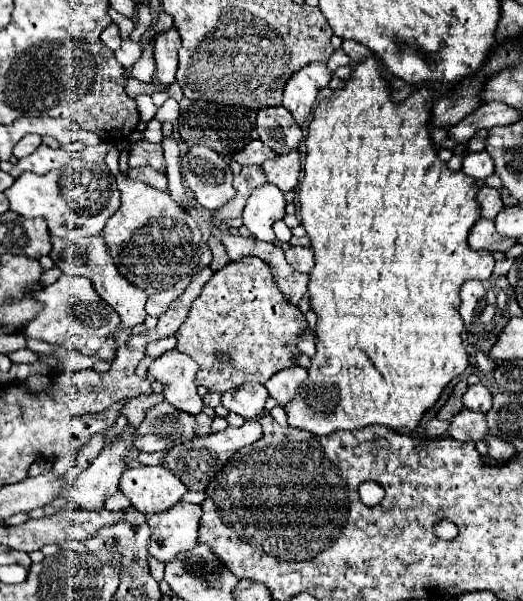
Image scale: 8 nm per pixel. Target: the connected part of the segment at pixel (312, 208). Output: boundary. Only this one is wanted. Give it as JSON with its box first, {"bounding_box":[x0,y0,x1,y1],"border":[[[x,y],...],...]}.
{"bounding_box":[283,59,495,435],"border":[[[365,59],[363,63],[355,65],[355,67],[353,67],[353,75],[351,75],[351,79],[347,79],[345,87],[343,87],[343,89],[335,89],[331,97],[319,101],[319,105],[317,105],[315,111],[313,111],[313,119],[311,119],[311,123],[309,123],[309,135],[307,135],[307,139],[305,139],[305,169],[303,169],[305,175],[303,175],[301,187],[299,187],[299,215],[301,215],[301,225],[303,225],[305,231],[307,231],[307,237],[309,237],[309,241],[311,241],[311,249],[313,249],[313,255],[315,255],[315,267],[313,267],[311,273],[309,273],[309,275],[311,275],[311,281],[309,281],[309,301],[311,301],[311,309],[317,313],[317,325],[315,325],[317,351],[315,351],[315,355],[311,357],[311,367],[307,369],[307,373],[309,373],[307,385],[299,385],[295,397],[293,397],[283,409],[285,409],[285,413],[287,413],[287,423],[289,423],[291,427],[305,429],[305,431],[311,431],[311,433],[315,433],[315,435],[329,435],[329,433],[335,433],[337,429],[361,429],[361,427],[369,427],[369,425],[383,425],[383,427],[389,427],[389,429],[409,429],[409,431],[415,431],[417,425],[419,425],[419,421],[421,421],[421,417],[425,415],[427,409],[431,409],[431,407],[437,403],[437,399],[439,399],[439,395],[443,393],[443,389],[447,387],[447,383],[449,383],[451,379],[459,377],[459,375],[467,369],[467,365],[469,365],[469,363],[467,363],[467,353],[465,353],[463,343],[461,343],[463,321],[461,321],[461,317],[459,317],[459,305],[461,305],[459,289],[461,289],[461,285],[463,285],[465,281],[469,281],[469,279],[479,279],[479,281],[489,279],[491,273],[493,273],[493,265],[495,265],[495,259],[493,259],[491,251],[473,251],[473,249],[467,245],[469,229],[473,227],[473,223],[475,223],[477,219],[481,219],[481,215],[479,215],[479,203],[477,203],[477,199],[475,199],[475,195],[477,195],[477,185],[475,185],[473,179],[467,177],[463,171],[457,171],[457,173],[455,173],[455,171],[449,171],[447,165],[445,165],[443,161],[439,161],[439,157],[437,157],[437,151],[435,151],[433,141],[431,141],[431,135],[429,135],[429,119],[431,119],[431,103],[429,103],[429,99],[433,97],[433,89],[431,89],[431,87],[421,87],[421,89],[417,89],[407,101],[403,101],[403,103],[393,103],[393,101],[391,101],[391,95],[389,95],[389,93],[391,93],[391,91],[389,91],[389,83],[379,75],[379,71],[381,71],[381,63],[375,61],[375,59]]]}

